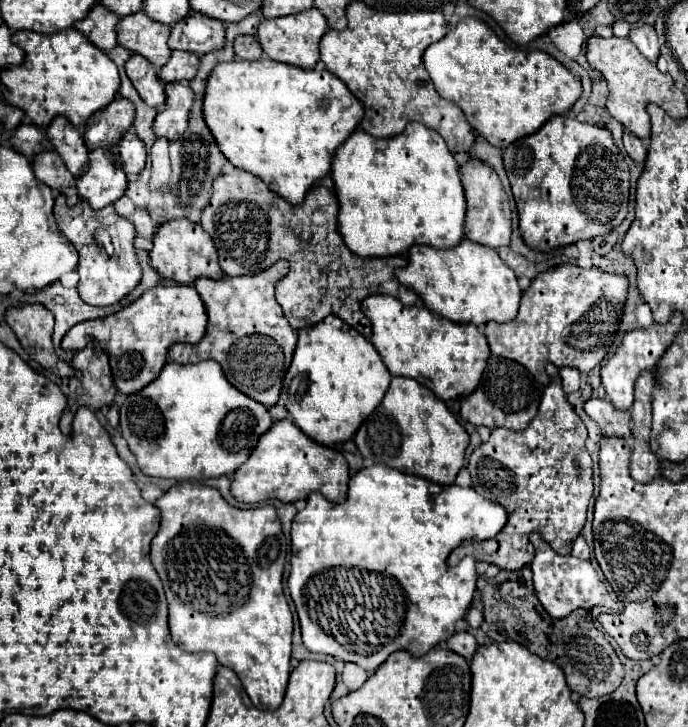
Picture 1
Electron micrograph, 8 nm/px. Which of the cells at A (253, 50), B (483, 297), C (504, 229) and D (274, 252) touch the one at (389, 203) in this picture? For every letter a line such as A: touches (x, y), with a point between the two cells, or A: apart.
A: apart
B: touches (435, 247)
C: touches (464, 199)
D: touches (346, 244)

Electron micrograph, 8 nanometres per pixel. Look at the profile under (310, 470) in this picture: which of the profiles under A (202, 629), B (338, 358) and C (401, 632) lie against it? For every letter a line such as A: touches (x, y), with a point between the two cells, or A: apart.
A: touches (260, 503)
B: touches (308, 435)
C: touches (328, 499)

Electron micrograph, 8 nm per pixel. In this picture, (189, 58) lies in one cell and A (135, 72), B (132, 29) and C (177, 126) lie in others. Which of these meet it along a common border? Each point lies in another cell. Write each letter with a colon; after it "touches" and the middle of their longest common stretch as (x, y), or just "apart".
A: touches (158, 77)
B: touches (166, 62)
C: touches (175, 82)

